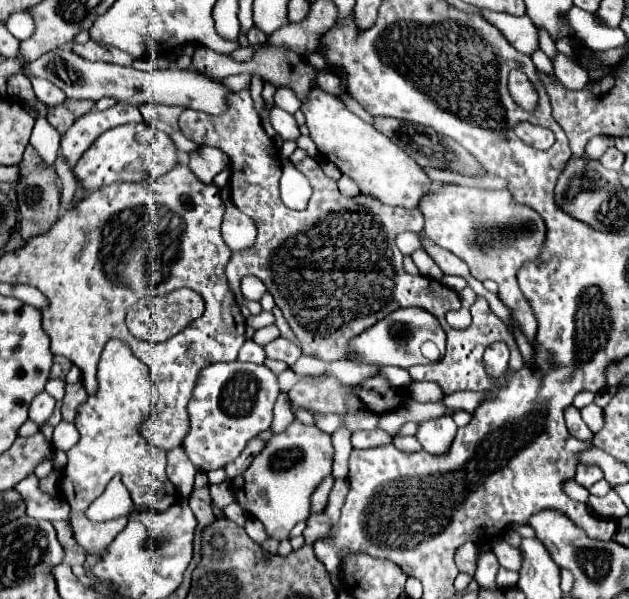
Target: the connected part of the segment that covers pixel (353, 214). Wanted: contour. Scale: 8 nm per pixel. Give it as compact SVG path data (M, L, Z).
M239 91L239 93L235 93L235 95L229 95L229 111L227 111L227 113L223 113L223 115L219 115L219 117L213 117L213 115L203 115L201 111L193 111L193 109L185 109L185 111L179 115L179 129L181 129L181 133L183 133L187 139L191 139L193 143L199 143L199 145L213 145L213 147L219 147L219 149L221 149L221 151L225 151L225 155L231 159L231 199L233 199L233 203L235 203L235 205L237 205L237 207L239 207L245 215L249 215L249 217L255 221L257 231L259 231L259 233L257 233L257 241L255 241L255 245L253 245L253 247L249 247L249 249L245 249L245 251L241 251L241 253L235 253L235 255L231 257L229 265L227 265L227 280L229 281L229 289L231 289L235 302L245 319L250 316L250 312L243 304L243 296L240 291L241 277L245 277L245 275L255 275L255 277L259 277L259 279L265 283L267 291L273 295L275 305L283 311L283 315L285 315L285 319L287 319L289 327L293 329L293 333L297 335L297 339L299 339L301 349L303 349L303 353L305 353L305 355L311 355L311 357L317 357L317 359L323 359L323 361L343 359L343 357L345 357L345 353L347 353L347 339L351 339L351 337L359 335L359 331L367 329L369 325L377 323L379 319L383 319L385 315L389 315L391 311L395 311L395 309L399 309L399 307L421 307L421 309L427 309L429 313L433 313L433 315L439 319L441 327L445 329L445 334L447 333L446 353L443 359L447 359L451 365L450 370L455 371L455 388L453 377L453 393L456 391L489 391L489 389L493 389L493 387L495 387L495 379L487 373L487 367L485 367L485 363L483 363L483 353L485 353L485 349L487 349L489 345L493 345L493 343L497 343L497 341L507 343L507 347L509 347L509 351L511 351L509 371L513 371L513 373L515 373L515 371L523 369L523 359L521 359L521 353L519 353L519 347L517 347L517 343L515 343L515 339L513 339L513 335L507 331L507 327L503 325L503 321L501 321L501 319L499 319L499 317L497 317L497 315L489 309L489 305L487 305L487 301L485 301L483 297L479 297L479 299L475 301L475 305L471 305L473 323L471 323L465 331L457 331L457 329L453 329L453 327L449 327L449 325L447 325L447 321L445 321L445 313L447 313L449 309L461 309L461 299L459 299L459 295L457 295L451 287L447 287L445 283L441 283L441 281L435 281L435 279L425 277L425 275L409 275L409 273L403 269L403 253L395 247L395 237L397 237L401 231L421 231L421 227L423 227L423 215L421 215L421 211L419 211L419 209L391 207L391 205L381 203L381 201L379 201L379 199L375 199L373 195L363 195L363 193L359 193L359 195L355 195L355 197L345 197L345 195L339 191L337 183L335 183L333 179L329 179L329 177L321 171L319 163L317 163L315 159L311 159L311 157L305 157L303 161L295 163L295 169L299 169L301 173L305 173L305 177L311 181L313 195L311 195L311 199L309 199L309 205L307 205L307 209L303 209L303 211L293 211L293 209L289 209L289 207L281 201L281 197L279 197L279 175L281 175L279 171L283 171L283 167L281 167L281 165L283 165L283 161L279 159L279 155L277 155L277 149L275 149L273 141L267 137L267 133L263 131L263 127L261 127L259 123L261 123L261 121L259 121L259 115L257 115L257 113L255 113L255 109L253 109L253 101L251 101L251 97L249 97L249 91Z

